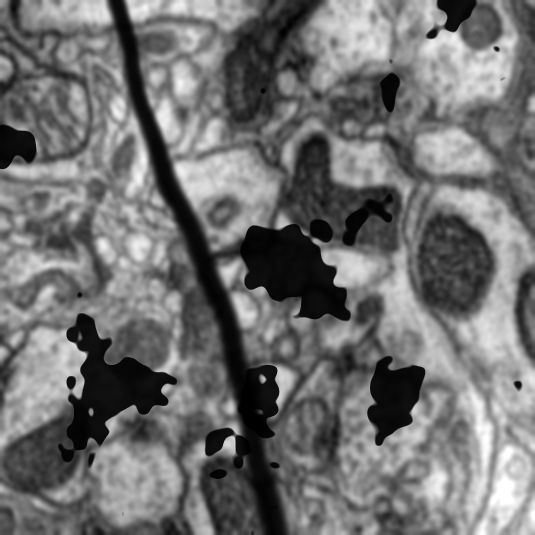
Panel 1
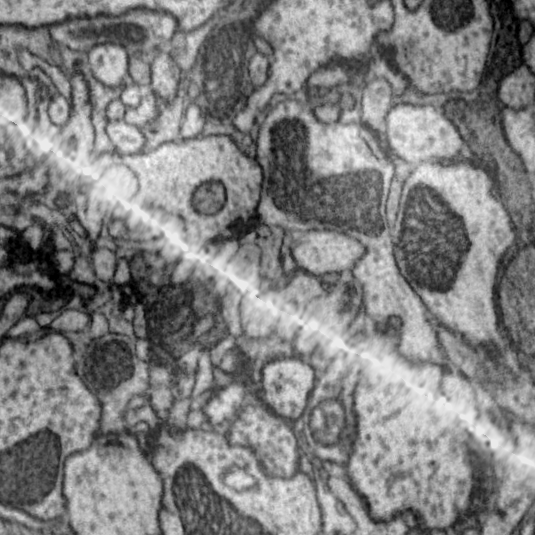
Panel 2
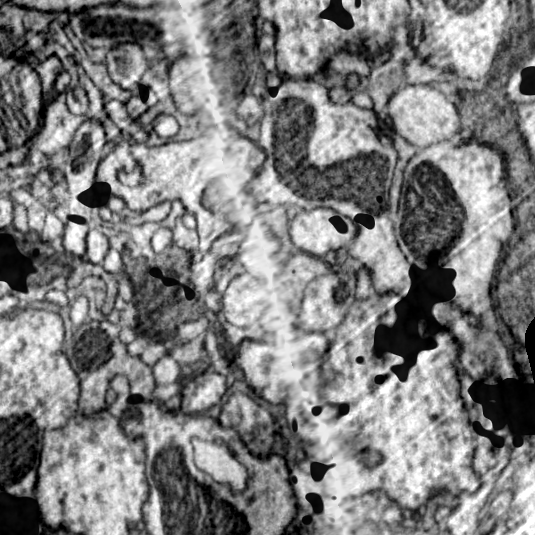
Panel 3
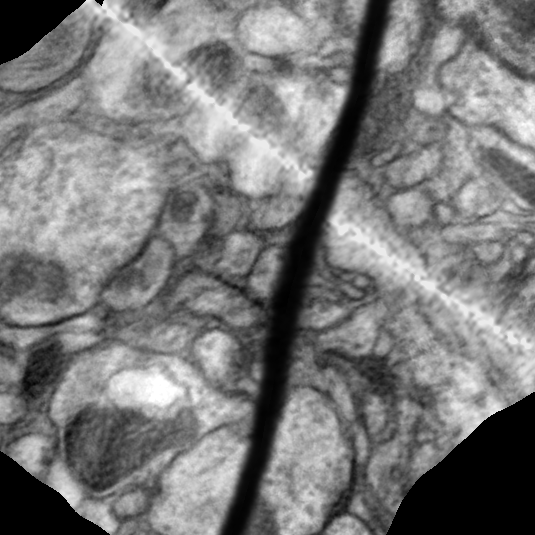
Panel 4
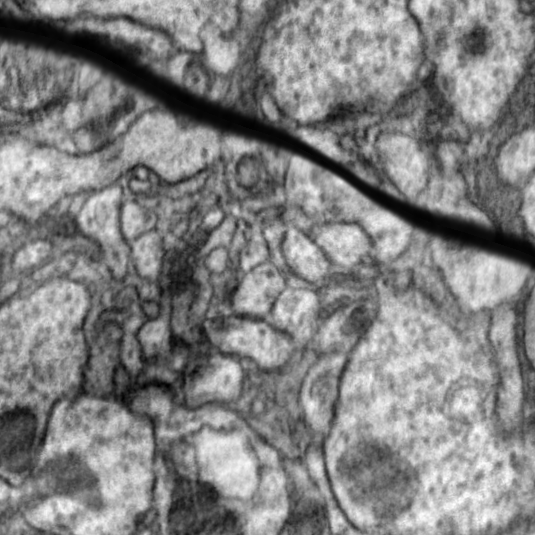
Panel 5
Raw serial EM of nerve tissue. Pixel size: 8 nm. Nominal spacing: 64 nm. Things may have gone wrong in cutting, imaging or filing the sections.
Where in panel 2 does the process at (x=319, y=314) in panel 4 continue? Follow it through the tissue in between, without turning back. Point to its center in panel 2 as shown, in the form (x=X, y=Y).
(x=104, y=261)

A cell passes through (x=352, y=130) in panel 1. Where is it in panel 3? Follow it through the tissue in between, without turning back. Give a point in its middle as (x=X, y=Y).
(x=341, y=95)

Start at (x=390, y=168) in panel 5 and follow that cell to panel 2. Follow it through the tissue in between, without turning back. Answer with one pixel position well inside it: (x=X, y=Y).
(x=418, y=133)

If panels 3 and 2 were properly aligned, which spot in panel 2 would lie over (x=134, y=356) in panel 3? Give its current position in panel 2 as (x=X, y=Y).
(x=151, y=375)

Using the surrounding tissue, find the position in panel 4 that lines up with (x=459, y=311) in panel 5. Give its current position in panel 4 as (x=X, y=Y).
(x=111, y=121)

